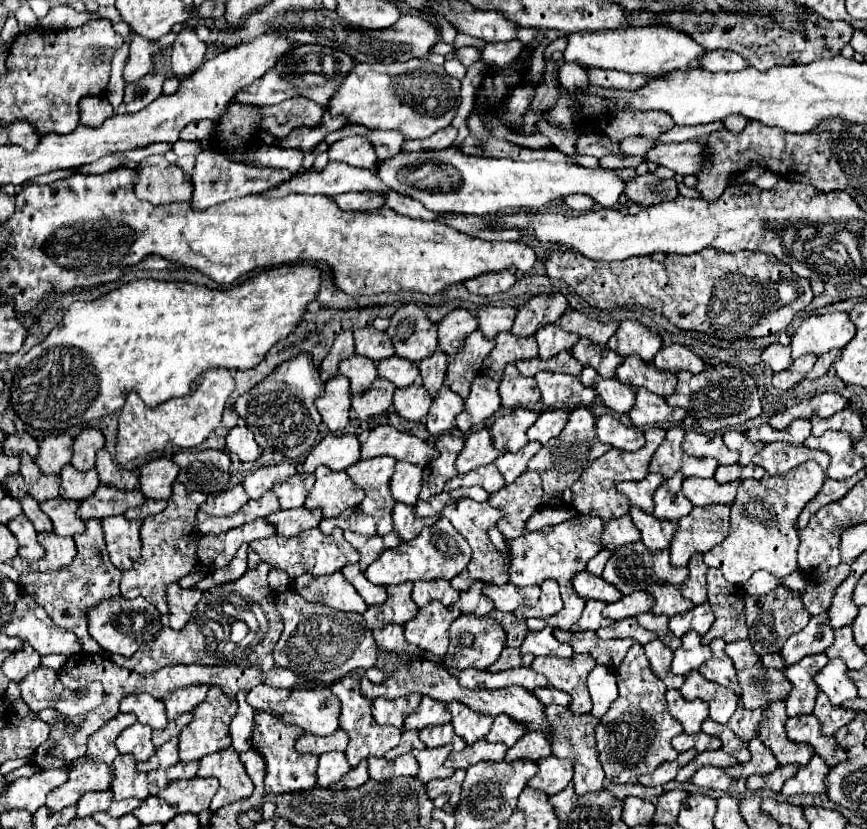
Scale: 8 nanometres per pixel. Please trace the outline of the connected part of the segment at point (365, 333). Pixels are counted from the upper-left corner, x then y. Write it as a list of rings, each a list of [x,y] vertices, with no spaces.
[[[365,326],[365,328],[355,330],[353,336],[355,336],[355,352],[371,358],[373,362],[395,356],[393,342],[387,332],[379,332],[373,326]]]

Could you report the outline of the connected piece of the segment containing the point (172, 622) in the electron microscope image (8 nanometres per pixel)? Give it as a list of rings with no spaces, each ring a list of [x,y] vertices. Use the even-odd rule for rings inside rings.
[[[179,584],[167,588],[167,602],[169,602],[169,626],[173,630],[183,630],[191,620],[191,614],[201,600],[199,590],[183,590]]]

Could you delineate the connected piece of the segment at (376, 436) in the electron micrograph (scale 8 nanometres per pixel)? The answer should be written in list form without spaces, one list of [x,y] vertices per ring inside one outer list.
[[[377,426],[361,444],[361,458],[369,460],[383,454],[397,458],[399,462],[411,462],[421,468],[439,456],[439,452],[433,446],[429,446],[413,434],[401,432],[393,426]]]

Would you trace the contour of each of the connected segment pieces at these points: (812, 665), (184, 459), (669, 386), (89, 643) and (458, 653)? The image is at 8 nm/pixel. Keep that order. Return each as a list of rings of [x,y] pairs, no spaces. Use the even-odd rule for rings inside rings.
[[[813,654],[807,656],[793,666],[785,670],[787,680],[793,684],[791,694],[787,696],[787,714],[789,716],[801,716],[801,714],[811,714],[815,706],[815,698],[819,694],[813,676],[829,662],[825,654]]]
[[[181,450],[173,456],[173,462],[181,468],[177,480],[185,484],[187,492],[217,496],[225,492],[231,478],[231,458],[225,450]]]
[[[639,356],[625,358],[625,362],[617,368],[617,380],[633,388],[647,388],[661,398],[671,396],[677,386],[675,374],[655,370],[655,366],[643,362]]]
[[[91,518],[85,522],[85,526],[87,526],[87,530],[83,534],[75,536],[77,556],[69,568],[59,570],[59,572],[29,572],[19,580],[19,586],[23,588],[25,594],[35,598],[35,602],[53,618],[53,622],[59,628],[69,630],[69,632],[77,634],[79,640],[83,640],[83,652],[101,654],[99,644],[87,632],[87,614],[99,602],[121,596],[121,590],[119,590],[121,570],[115,568],[111,564],[111,560],[107,558],[101,520]]]
[[[463,614],[451,624],[451,642],[449,650],[443,656],[445,666],[453,668],[475,668],[487,670],[505,648],[505,632],[503,626],[489,618],[475,618],[473,614]],[[467,632],[473,636],[473,644],[465,646],[461,642],[461,634]]]

